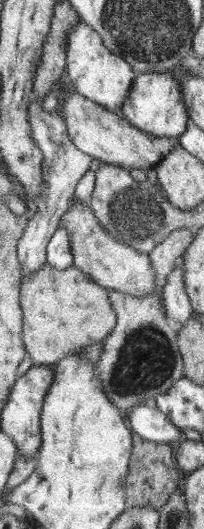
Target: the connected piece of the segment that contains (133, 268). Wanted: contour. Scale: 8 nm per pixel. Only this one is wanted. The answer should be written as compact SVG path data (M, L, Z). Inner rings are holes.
M82 200L70 205L68 212L60 219L58 229L66 228L72 236L72 250L75 255L75 267L91 276L94 282L104 289L116 290L120 293L142 299L157 290L158 274L149 251L136 250L118 241L96 217L95 210Z

